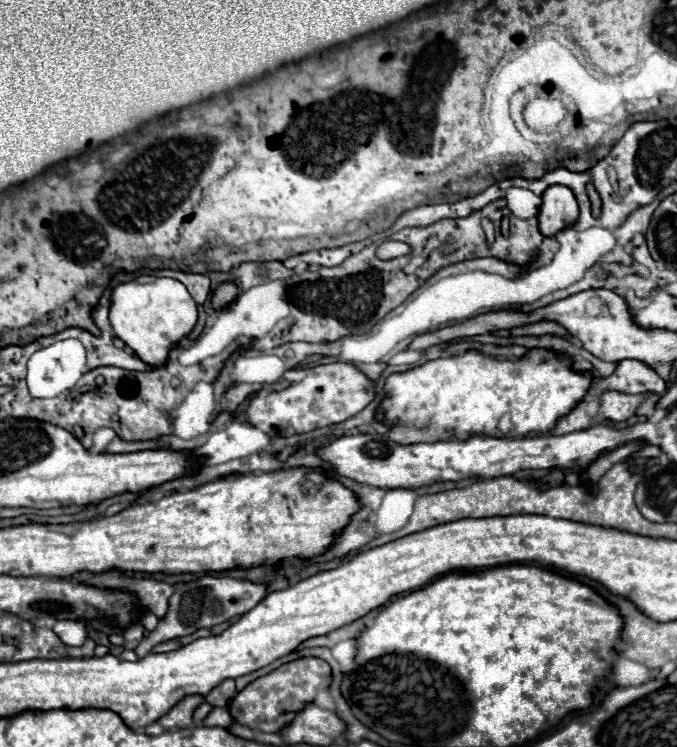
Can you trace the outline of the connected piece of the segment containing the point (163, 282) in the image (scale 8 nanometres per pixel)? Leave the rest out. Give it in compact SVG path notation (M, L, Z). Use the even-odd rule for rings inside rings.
M143 274L135 280L121 282L111 290L109 320L115 336L121 338L143 362L161 366L167 362L169 350L193 330L197 322L197 304L179 280Z

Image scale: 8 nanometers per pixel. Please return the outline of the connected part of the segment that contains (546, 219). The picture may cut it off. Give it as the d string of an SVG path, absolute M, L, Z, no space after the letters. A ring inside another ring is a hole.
M549 186L543 192L543 202L539 208L539 230L545 236L555 236L555 232L569 228L577 216L579 216L579 206L573 196L573 192L567 186Z

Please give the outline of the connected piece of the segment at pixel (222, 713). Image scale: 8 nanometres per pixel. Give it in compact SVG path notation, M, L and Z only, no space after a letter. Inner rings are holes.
M215 708L205 720L207 726L223 726L223 728L229 728L231 722L233 722L233 718L229 716L227 708Z

